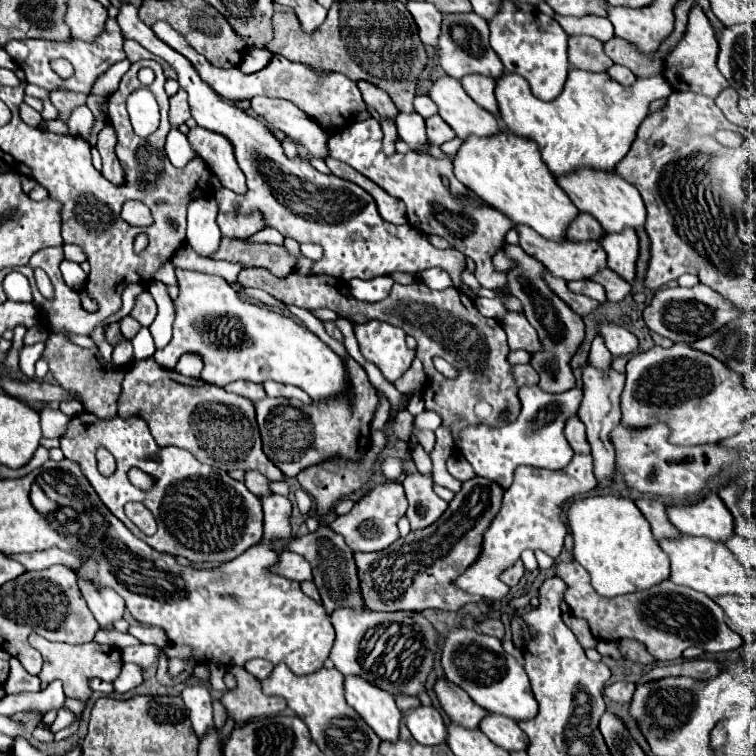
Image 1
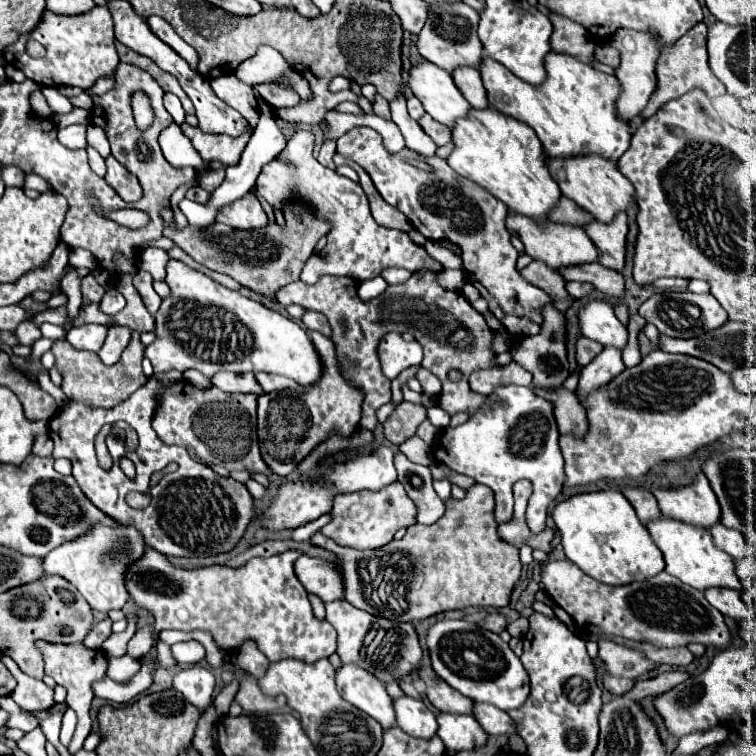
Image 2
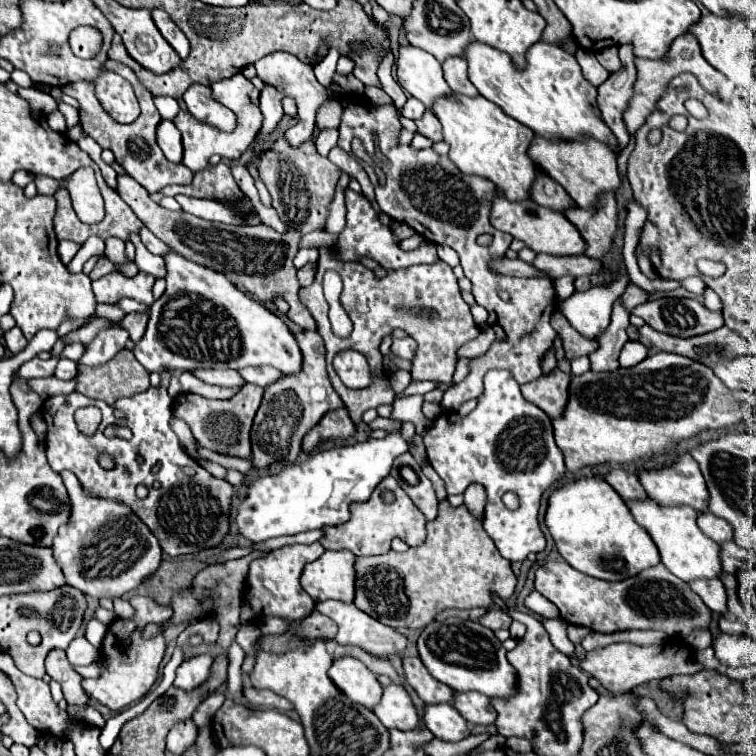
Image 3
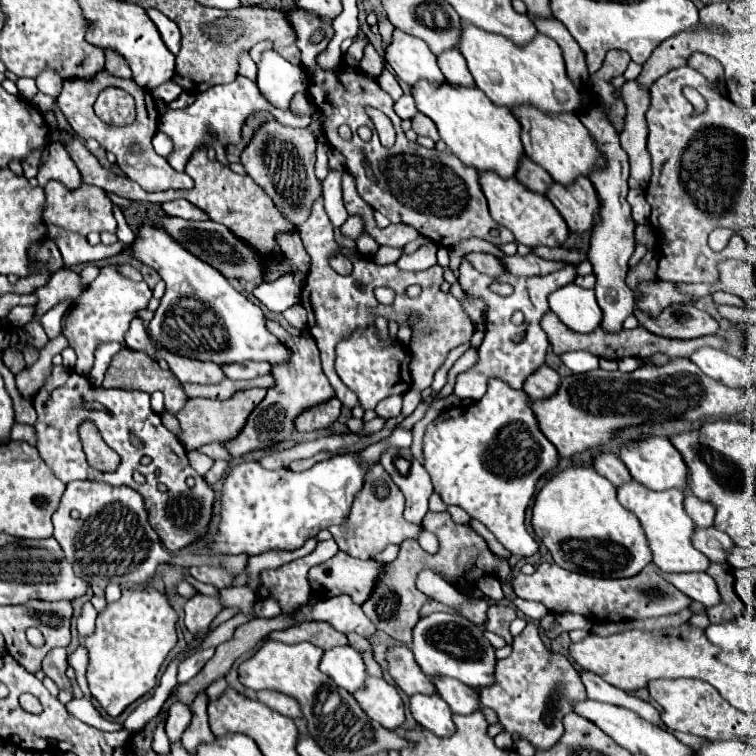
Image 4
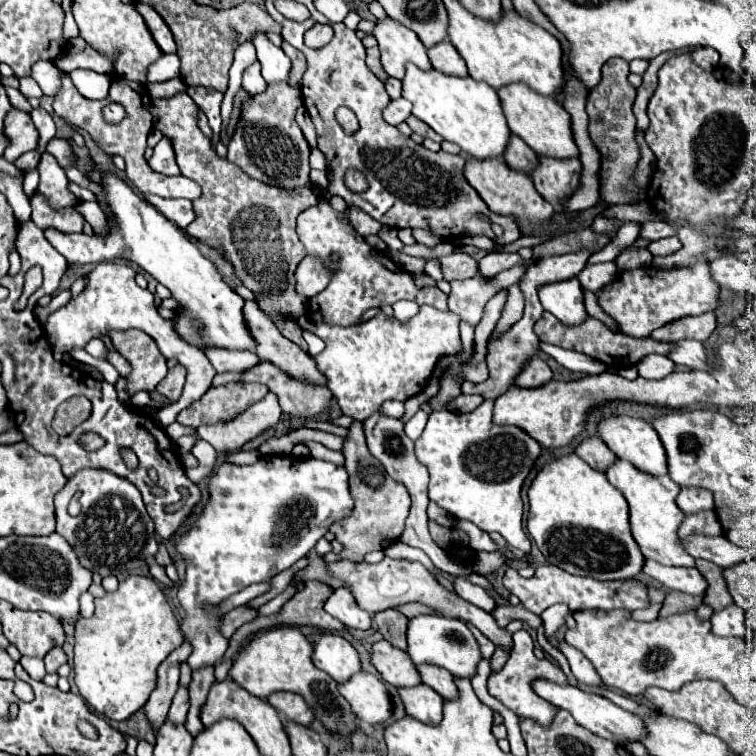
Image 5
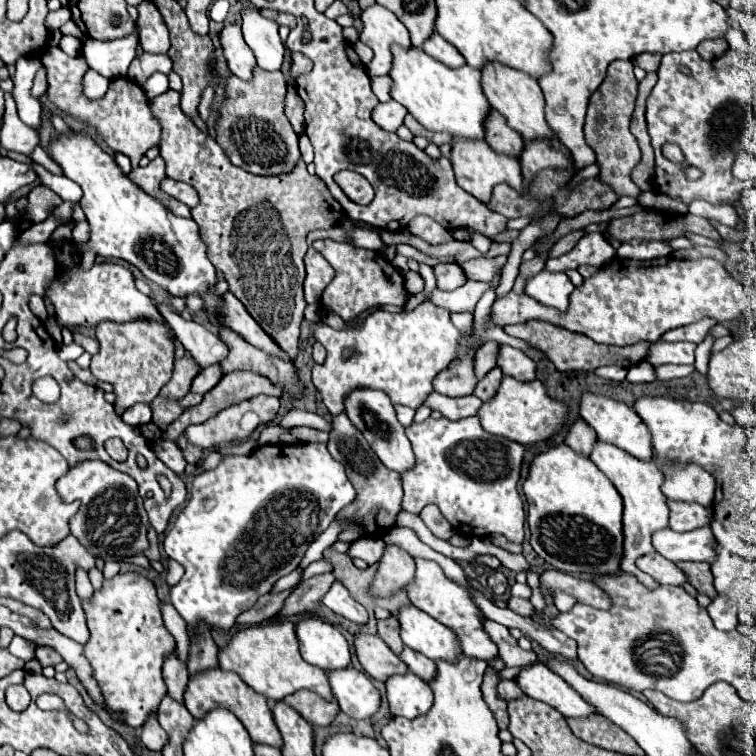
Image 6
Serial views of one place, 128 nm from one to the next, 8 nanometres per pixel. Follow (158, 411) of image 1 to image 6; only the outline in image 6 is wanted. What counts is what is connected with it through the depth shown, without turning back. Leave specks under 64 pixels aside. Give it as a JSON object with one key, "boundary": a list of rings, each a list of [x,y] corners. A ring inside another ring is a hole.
{"boundary":[[[232,372],[232,374],[224,374],[220,384],[216,384],[216,388],[212,388],[212,392],[206,392],[202,402],[192,406],[192,408],[184,408],[184,412],[180,414],[180,418],[176,418],[172,424],[168,424],[168,428],[162,432],[162,440],[176,440],[190,424],[200,424],[200,422],[206,422],[208,418],[216,416],[218,412],[222,412],[224,408],[228,406],[234,406],[234,404],[240,404],[244,400],[250,400],[258,394],[272,394],[272,396],[280,396],[282,390],[276,388],[270,380],[266,380],[264,376],[260,374],[254,374],[254,372]]]}

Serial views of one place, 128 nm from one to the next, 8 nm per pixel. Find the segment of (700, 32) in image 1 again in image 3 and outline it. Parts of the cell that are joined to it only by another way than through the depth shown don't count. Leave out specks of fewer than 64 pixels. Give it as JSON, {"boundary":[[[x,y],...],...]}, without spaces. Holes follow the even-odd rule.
{"boundary":[[[688,34],[676,38],[668,50],[668,56],[660,58],[660,60],[644,60],[644,58],[638,58],[636,60],[636,68],[638,68],[638,82],[636,82],[636,88],[634,88],[634,98],[630,100],[630,106],[624,114],[624,122],[628,126],[628,132],[634,134],[642,124],[644,120],[656,110],[656,102],[660,96],[664,96],[664,92],[668,90],[668,84],[672,82],[672,78],[676,78],[676,74],[684,74],[684,72],[690,72],[698,78],[698,82],[712,94],[718,94],[718,88],[726,82],[726,78],[714,70],[702,56],[702,50],[700,50],[700,44],[696,44],[696,38]]]}

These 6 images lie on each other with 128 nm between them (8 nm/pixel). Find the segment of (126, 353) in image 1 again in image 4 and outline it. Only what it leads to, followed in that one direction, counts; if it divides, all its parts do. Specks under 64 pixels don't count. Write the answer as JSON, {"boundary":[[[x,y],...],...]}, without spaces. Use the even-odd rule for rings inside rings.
{"boundary":[[[102,266],[98,278],[94,284],[88,286],[88,290],[76,300],[76,304],[70,308],[66,324],[62,326],[62,334],[68,338],[70,346],[74,348],[78,360],[74,370],[82,376],[88,376],[88,372],[94,366],[94,352],[104,342],[122,342],[130,320],[136,316],[136,310],[146,308],[148,300],[153,296],[150,286],[142,282],[132,282],[116,272],[114,266]]]}

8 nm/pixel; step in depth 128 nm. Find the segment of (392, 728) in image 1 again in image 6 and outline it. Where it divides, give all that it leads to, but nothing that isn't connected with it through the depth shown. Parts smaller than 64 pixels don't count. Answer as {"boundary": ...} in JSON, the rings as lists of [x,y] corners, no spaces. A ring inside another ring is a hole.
{"boundary":[[[304,618],[296,624],[300,654],[308,664],[322,670],[340,670],[352,666],[352,654],[340,630],[320,618]]]}

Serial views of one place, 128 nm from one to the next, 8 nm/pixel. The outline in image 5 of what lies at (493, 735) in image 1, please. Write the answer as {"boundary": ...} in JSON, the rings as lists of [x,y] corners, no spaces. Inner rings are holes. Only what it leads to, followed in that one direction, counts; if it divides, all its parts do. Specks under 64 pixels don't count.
{"boundary":[[[422,664],[422,666],[418,666],[418,672],[422,676],[422,682],[426,686],[434,688],[444,700],[456,700],[458,688],[456,688],[456,682],[448,670],[444,670],[440,666]]]}

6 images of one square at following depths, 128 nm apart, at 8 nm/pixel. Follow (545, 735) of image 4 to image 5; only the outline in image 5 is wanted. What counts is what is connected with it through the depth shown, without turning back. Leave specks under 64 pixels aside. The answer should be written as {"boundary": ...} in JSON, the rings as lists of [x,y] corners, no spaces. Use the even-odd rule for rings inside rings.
{"boundary":[[[522,628],[520,632],[512,634],[512,640],[514,640],[514,648],[512,648],[512,654],[508,658],[508,662],[504,664],[504,668],[496,670],[496,672],[490,672],[490,678],[488,678],[488,692],[490,696],[494,696],[498,702],[502,702],[508,710],[512,710],[514,714],[518,714],[518,718],[530,718],[534,722],[538,722],[540,726],[550,726],[558,708],[554,704],[548,704],[548,700],[536,696],[536,692],[532,692],[532,682],[542,678],[542,680],[552,680],[556,684],[570,684],[566,674],[562,672],[560,666],[552,666],[550,660],[546,658],[536,658],[534,654],[534,642],[530,638],[530,634]]]}

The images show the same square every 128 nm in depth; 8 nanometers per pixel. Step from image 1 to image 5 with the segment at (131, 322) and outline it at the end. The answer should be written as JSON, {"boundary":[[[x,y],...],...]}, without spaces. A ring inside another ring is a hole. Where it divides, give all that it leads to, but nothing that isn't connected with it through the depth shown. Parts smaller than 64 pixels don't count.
{"boundary":[[[110,348],[110,354],[108,354],[108,362],[120,372],[120,376],[128,376],[128,372],[132,370],[128,360],[124,360],[124,356],[118,356],[118,352],[112,350],[112,348]],[[176,364],[176,366],[168,372],[168,376],[156,386],[156,390],[158,390],[160,394],[164,394],[168,400],[178,400],[180,394],[182,394],[182,388],[184,388],[184,376],[186,376],[184,366]]]}

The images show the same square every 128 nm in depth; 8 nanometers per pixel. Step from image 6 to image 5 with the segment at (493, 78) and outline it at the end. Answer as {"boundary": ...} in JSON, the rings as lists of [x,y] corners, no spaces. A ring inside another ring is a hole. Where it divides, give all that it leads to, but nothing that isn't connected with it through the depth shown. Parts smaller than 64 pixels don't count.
{"boundary":[[[524,84],[504,86],[502,90],[498,90],[498,96],[502,102],[502,110],[506,114],[510,132],[520,136],[524,142],[528,142],[528,146],[538,156],[558,158],[558,160],[580,156],[578,146],[574,142],[574,134],[572,134],[572,118],[560,102],[556,102],[554,98],[550,100],[546,96],[538,96]]]}

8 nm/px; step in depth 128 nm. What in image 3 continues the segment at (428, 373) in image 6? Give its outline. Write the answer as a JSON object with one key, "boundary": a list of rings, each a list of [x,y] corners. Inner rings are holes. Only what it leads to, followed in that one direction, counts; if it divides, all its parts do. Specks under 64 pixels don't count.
{"boundary":[[[340,350],[334,356],[334,370],[348,388],[366,388],[370,384],[368,362],[356,350]]]}

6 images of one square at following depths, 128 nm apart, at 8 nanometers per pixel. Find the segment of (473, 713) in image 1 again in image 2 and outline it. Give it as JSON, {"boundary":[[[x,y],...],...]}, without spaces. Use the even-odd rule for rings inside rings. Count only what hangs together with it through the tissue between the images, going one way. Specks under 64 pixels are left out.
{"boundary":[[[420,668],[420,678],[426,682],[426,696],[428,700],[440,710],[448,714],[472,714],[474,702],[460,692],[456,692],[450,684],[444,684],[432,668]]]}

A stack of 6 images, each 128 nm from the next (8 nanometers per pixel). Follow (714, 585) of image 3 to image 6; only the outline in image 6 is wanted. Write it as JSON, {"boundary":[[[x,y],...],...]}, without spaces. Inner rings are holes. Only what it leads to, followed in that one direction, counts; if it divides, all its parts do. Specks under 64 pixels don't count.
{"boundary":[[[660,554],[640,556],[636,560],[636,566],[642,572],[650,574],[660,584],[672,584],[672,586],[688,584],[688,576],[684,576],[684,572],[680,572],[680,568],[676,564],[672,564],[670,560],[664,560],[664,556],[660,556]]]}

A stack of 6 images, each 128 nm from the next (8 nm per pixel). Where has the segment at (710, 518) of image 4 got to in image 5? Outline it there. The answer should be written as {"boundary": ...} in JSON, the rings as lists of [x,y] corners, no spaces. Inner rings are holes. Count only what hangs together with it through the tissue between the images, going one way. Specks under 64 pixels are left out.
{"boundary":[[[682,488],[676,498],[676,504],[682,508],[684,514],[696,514],[714,508],[712,492],[698,490],[698,488]]]}

